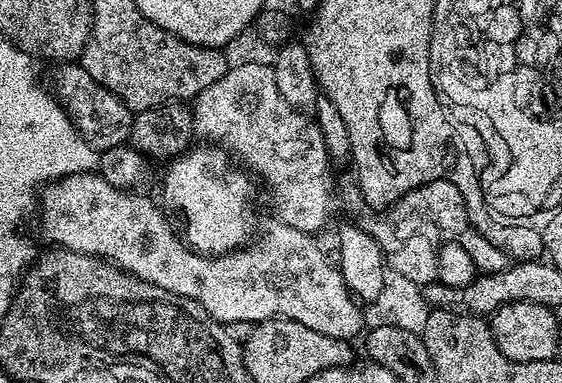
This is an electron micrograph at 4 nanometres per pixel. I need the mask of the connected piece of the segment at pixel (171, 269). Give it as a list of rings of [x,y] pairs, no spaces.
[[[98,173],[69,175],[57,179],[54,183],[47,183],[40,191],[42,227],[46,230],[47,237],[54,242],[51,244],[67,251],[97,255],[98,258],[117,265],[121,270],[137,275],[146,283],[170,291],[176,297],[183,300],[195,299],[207,311],[205,314],[211,320],[223,325],[253,325],[262,323],[265,319],[291,319],[300,325],[308,325],[308,329],[316,329],[316,333],[347,341],[353,340],[352,337],[358,330],[363,330],[363,308],[352,298],[339,268],[331,260],[331,264],[326,260],[326,255],[318,248],[318,243],[314,240],[317,238],[313,234],[292,229],[281,221],[274,221],[263,233],[259,243],[211,257],[191,249],[179,236],[178,240],[169,221],[162,216],[161,209],[148,196],[134,194],[138,193],[113,187]]]

